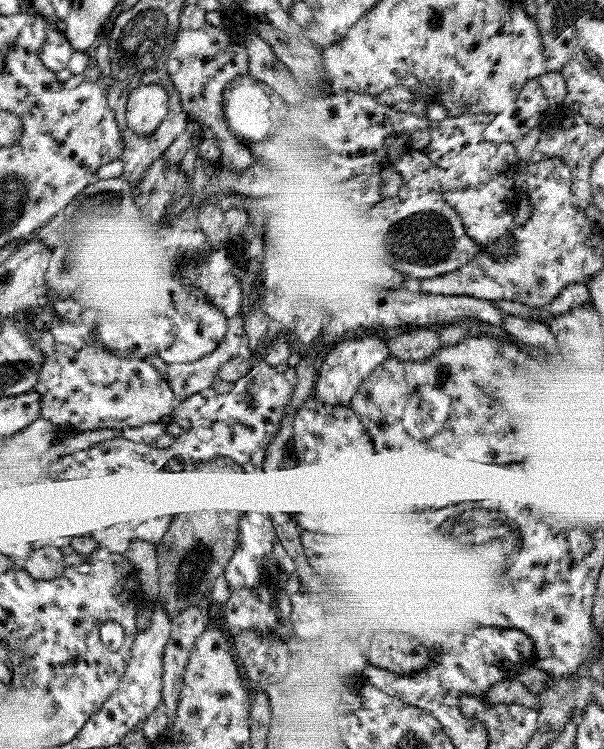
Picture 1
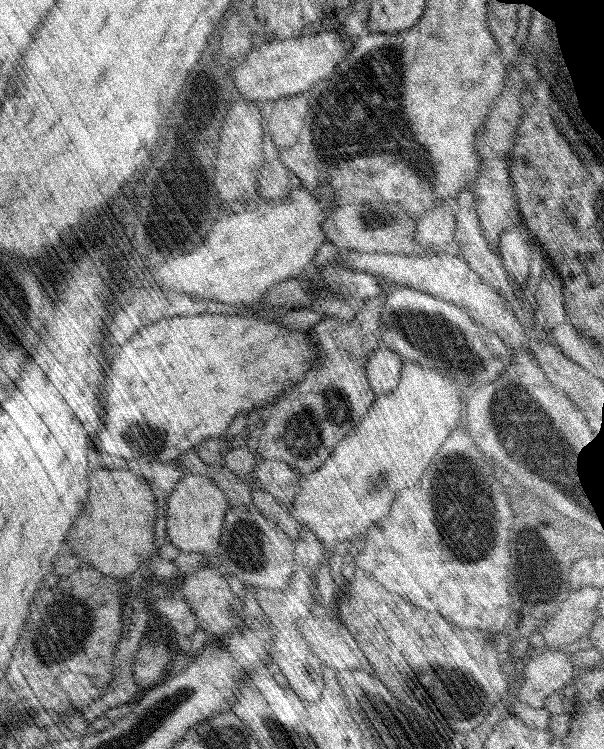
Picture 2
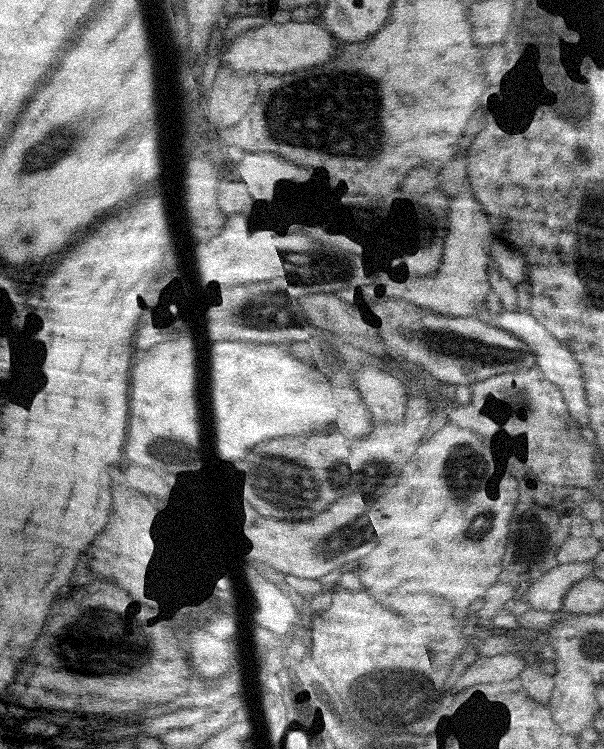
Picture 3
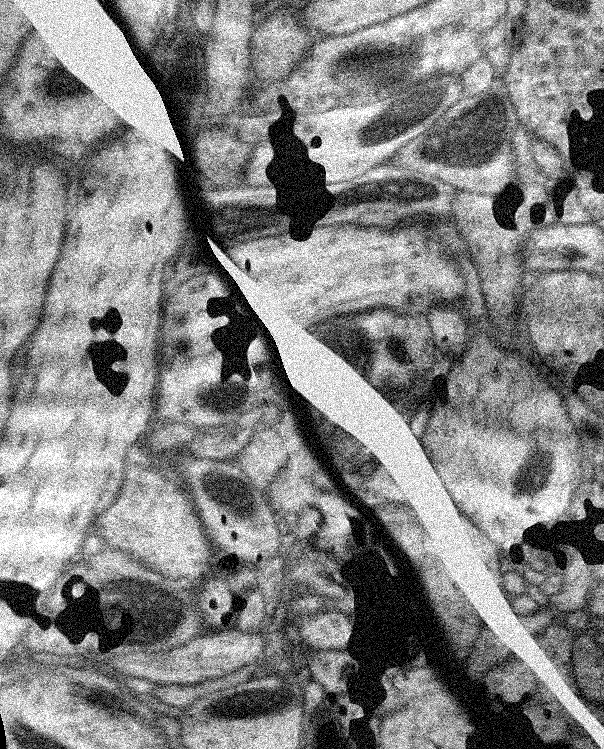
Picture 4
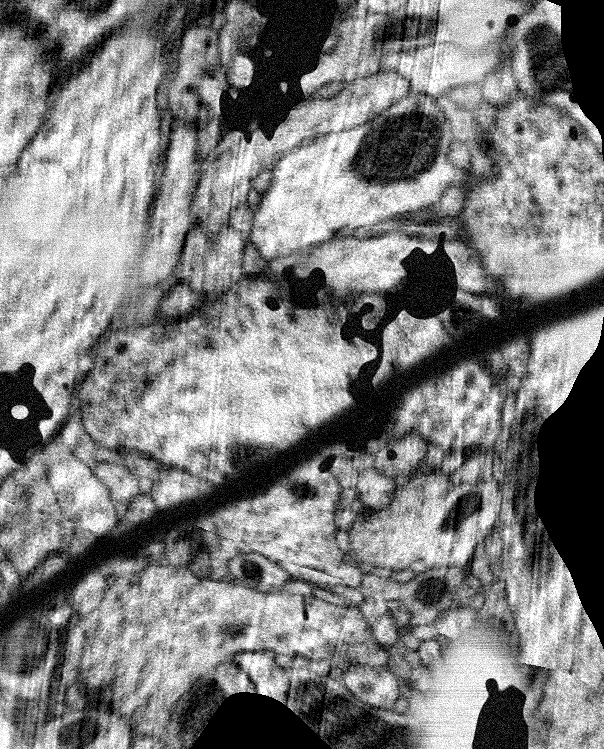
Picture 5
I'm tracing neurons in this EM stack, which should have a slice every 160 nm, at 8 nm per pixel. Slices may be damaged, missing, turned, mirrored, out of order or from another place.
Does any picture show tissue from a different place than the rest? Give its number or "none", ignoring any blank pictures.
1

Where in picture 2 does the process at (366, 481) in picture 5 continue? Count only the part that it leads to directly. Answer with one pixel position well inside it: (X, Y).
(385, 369)

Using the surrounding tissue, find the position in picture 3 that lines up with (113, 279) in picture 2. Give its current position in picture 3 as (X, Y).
(123, 305)

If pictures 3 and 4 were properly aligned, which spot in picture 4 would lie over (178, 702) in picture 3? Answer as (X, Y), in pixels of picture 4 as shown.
(195, 667)

